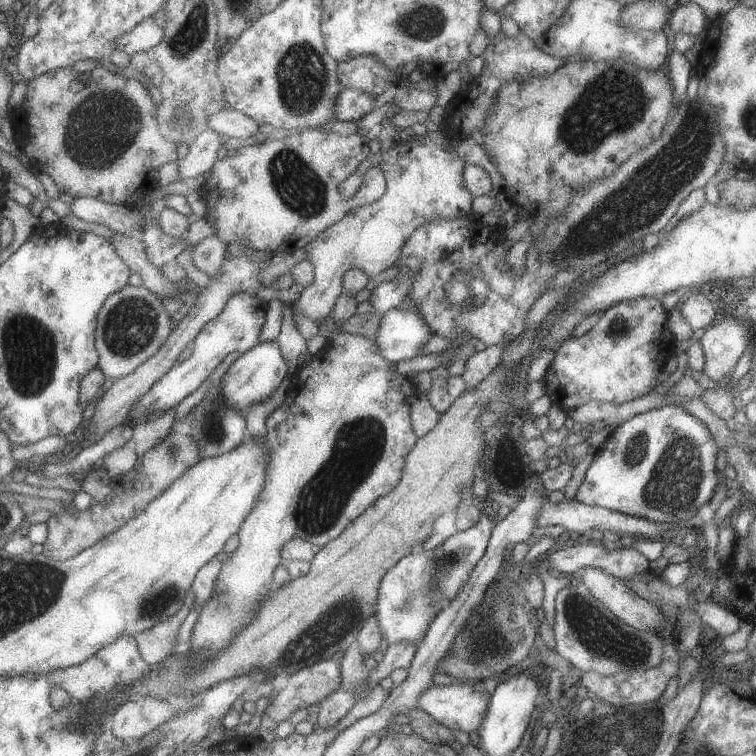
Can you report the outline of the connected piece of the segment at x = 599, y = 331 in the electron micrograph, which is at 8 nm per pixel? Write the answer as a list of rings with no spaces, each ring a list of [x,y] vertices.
[[[642,297],[625,300],[613,304],[602,313],[591,330],[587,330],[579,338],[566,339],[556,349],[555,358],[543,378],[551,404],[556,404],[564,412],[576,410],[590,401],[619,405],[647,395],[659,384],[657,374],[662,372],[667,358],[675,355],[675,340],[667,326],[668,314],[657,298]]]

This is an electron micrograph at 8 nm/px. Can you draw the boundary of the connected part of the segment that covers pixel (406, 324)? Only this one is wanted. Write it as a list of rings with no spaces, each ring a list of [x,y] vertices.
[[[399,307],[382,314],[375,340],[381,356],[388,362],[397,363],[422,355],[423,344],[427,344],[432,336],[434,331],[421,314]]]

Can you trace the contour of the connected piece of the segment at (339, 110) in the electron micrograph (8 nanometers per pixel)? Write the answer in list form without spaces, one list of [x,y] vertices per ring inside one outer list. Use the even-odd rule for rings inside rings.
[[[345,89],[341,92],[336,107],[336,118],[339,121],[361,121],[377,106],[375,95],[360,89]]]

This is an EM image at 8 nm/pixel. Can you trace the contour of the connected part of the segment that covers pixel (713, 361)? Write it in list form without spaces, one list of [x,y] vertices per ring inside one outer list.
[[[723,315],[711,327],[697,334],[704,355],[704,370],[709,380],[723,382],[732,374],[737,360],[750,342],[748,326],[739,318]]]

